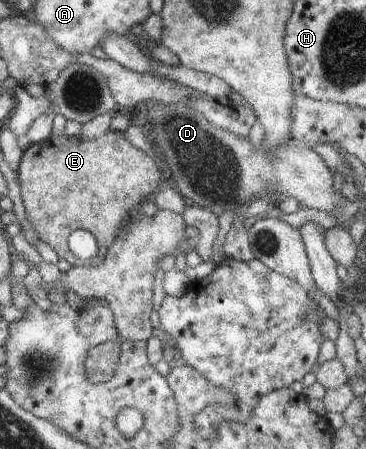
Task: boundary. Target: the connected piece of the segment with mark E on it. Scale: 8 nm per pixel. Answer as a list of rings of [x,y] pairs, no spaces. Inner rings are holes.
[[[110,130],[105,134],[102,134],[99,138],[96,138],[96,140],[69,137],[66,134],[62,136],[51,134],[46,140],[43,140],[38,144],[32,143],[23,152],[17,172],[18,180],[20,181],[19,189],[24,205],[25,216],[30,221],[30,224],[34,226],[34,230],[37,234],[36,238],[42,240],[42,242],[46,242],[46,244],[48,244],[48,246],[56,252],[60,259],[67,260],[73,267],[95,267],[102,264],[110,243],[117,237],[118,234],[120,234],[120,230],[123,228],[124,223],[127,221],[131,213],[138,210],[141,201],[144,201],[148,197],[153,197],[154,193],[160,188],[159,185],[163,178],[163,175],[159,172],[158,167],[156,167],[155,160],[152,157],[142,151],[142,149],[138,149],[129,143],[122,133]],[[80,229],[87,230],[90,234],[93,234],[96,237],[99,246],[98,252],[94,255],[94,258],[91,258],[90,260],[79,259],[77,256],[74,256],[72,251],[68,248],[68,237],[75,230]]]

